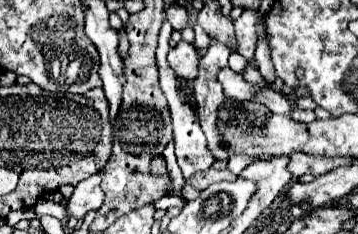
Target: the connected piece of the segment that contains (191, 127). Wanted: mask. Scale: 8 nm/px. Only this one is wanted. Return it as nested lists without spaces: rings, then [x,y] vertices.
[[[165,21],[163,27],[161,27],[161,33],[159,33],[159,47],[157,47],[155,57],[157,57],[157,67],[159,67],[159,83],[161,83],[161,89],[163,89],[165,97],[167,97],[167,101],[169,101],[171,115],[173,115],[173,135],[175,135],[173,141],[175,141],[175,155],[177,155],[179,167],[181,167],[181,171],[183,171],[183,177],[187,179],[187,177],[191,177],[191,175],[197,173],[197,171],[205,171],[205,169],[209,169],[209,167],[213,165],[215,157],[213,157],[213,153],[211,153],[209,147],[207,147],[207,139],[205,139],[205,135],[203,135],[203,131],[201,131],[201,127],[199,127],[199,119],[197,119],[197,115],[195,115],[195,113],[191,111],[191,107],[185,105],[183,99],[179,97],[179,91],[177,91],[177,75],[175,75],[175,71],[173,71],[173,69],[169,67],[169,63],[167,63],[167,51],[169,51],[171,31],[173,31],[173,27]]]

